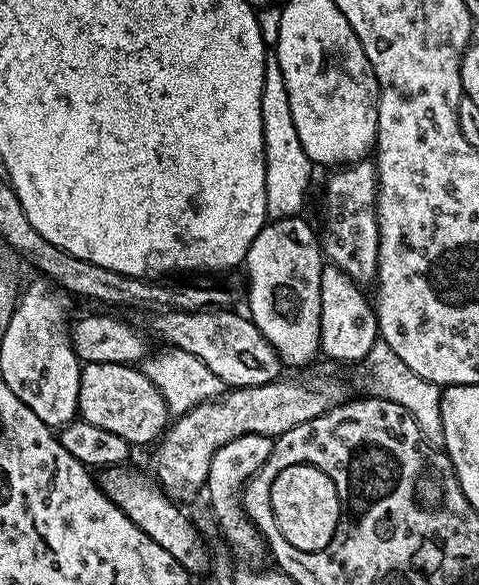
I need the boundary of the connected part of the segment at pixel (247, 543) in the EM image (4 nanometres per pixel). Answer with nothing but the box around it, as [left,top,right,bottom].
[204,435,275,563]

